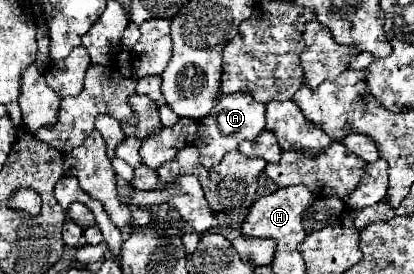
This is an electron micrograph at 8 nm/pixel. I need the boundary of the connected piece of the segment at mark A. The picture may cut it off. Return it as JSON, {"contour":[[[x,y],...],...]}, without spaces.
{"contour":[[[220,93],[214,109],[202,121],[198,121],[198,133],[194,145],[200,151],[200,163],[210,169],[222,161],[228,151],[234,151],[240,141],[256,139],[264,131],[264,105],[250,99],[250,95],[224,95]]]}

